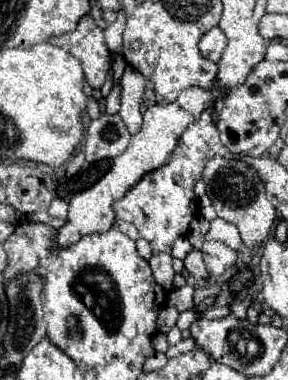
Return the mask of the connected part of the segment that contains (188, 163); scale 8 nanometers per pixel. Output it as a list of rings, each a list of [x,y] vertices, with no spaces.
[[[211,108],[205,110],[195,122],[187,126],[165,166],[145,174],[133,188],[129,188],[129,192],[121,200],[113,204],[117,218],[131,222],[139,230],[139,236],[151,244],[155,254],[171,252],[173,240],[187,234],[195,214],[193,186],[197,184],[197,180],[201,180],[201,172],[207,160],[217,156],[223,148],[217,126],[211,120],[211,112]]]

